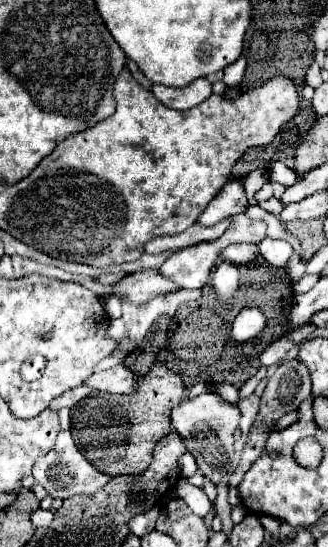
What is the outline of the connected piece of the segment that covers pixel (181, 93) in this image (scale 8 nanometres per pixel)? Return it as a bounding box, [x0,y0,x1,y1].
[151,79,211,109]

